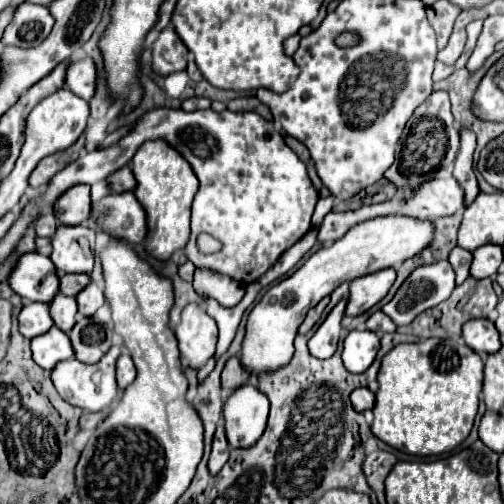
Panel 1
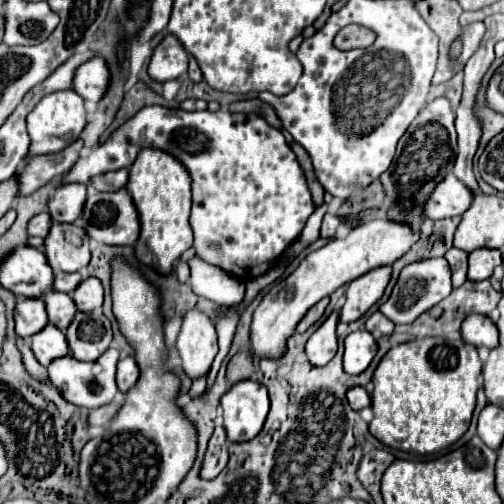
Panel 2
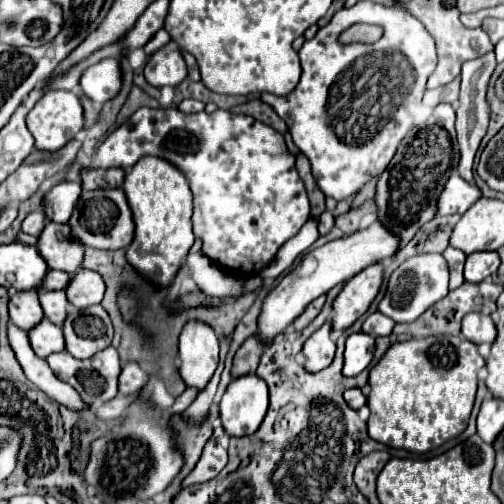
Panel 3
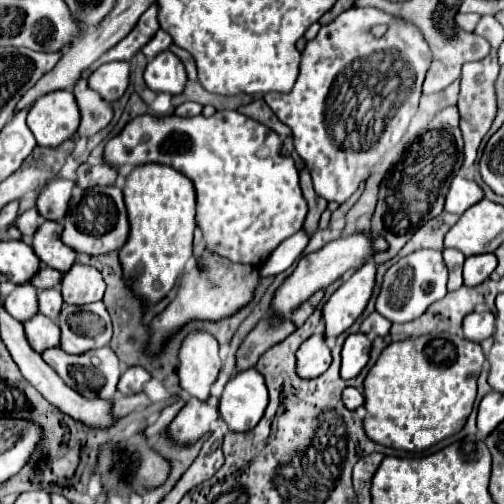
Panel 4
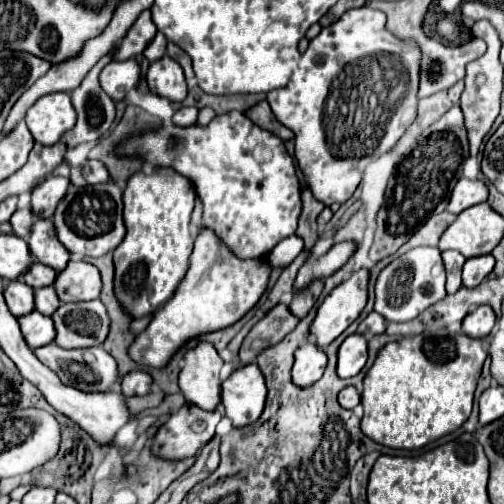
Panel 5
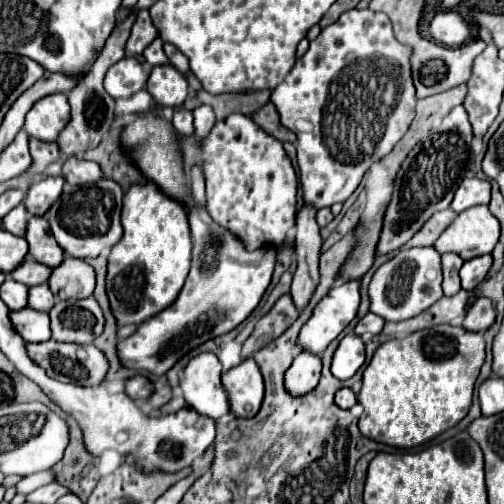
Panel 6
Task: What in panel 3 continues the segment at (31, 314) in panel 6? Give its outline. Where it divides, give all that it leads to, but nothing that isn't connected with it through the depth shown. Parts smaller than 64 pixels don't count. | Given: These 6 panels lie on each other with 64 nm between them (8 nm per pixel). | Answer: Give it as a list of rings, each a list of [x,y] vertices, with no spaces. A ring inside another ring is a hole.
[[[42,320],[38,322],[34,328],[28,330],[28,338],[30,338],[30,346],[32,350],[40,356],[46,358],[52,352],[62,352],[64,350],[64,336],[62,336],[62,328],[52,324],[50,320]]]

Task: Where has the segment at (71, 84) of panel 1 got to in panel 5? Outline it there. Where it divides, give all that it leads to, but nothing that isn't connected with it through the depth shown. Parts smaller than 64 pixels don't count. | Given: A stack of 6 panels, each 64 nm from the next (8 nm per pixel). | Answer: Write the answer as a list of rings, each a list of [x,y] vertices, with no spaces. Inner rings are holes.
[[[134,58],[112,62],[100,74],[100,84],[114,102],[120,102],[128,90],[136,88],[138,80],[140,80],[140,66]]]

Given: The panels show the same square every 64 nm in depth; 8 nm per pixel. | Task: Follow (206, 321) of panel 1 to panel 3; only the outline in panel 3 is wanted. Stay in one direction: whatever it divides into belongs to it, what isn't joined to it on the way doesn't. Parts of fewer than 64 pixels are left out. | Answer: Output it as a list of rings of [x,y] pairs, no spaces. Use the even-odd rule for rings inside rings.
[[[188,322],[180,334],[180,376],[186,386],[202,392],[218,368],[218,336],[204,322]]]

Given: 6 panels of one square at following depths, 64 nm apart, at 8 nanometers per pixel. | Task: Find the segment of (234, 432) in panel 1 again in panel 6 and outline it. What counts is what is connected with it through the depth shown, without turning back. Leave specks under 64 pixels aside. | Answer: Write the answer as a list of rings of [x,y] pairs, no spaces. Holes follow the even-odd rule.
[[[252,358],[242,360],[238,366],[222,374],[222,384],[228,392],[234,416],[254,416],[264,398],[264,382],[258,364]]]

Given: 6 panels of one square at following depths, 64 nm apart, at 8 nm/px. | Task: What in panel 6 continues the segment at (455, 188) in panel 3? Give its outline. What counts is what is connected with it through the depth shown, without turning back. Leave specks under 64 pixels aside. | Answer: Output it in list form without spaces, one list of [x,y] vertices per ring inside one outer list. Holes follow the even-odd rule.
[[[464,178],[450,204],[452,210],[464,212],[466,208],[490,202],[490,182],[480,178]]]

